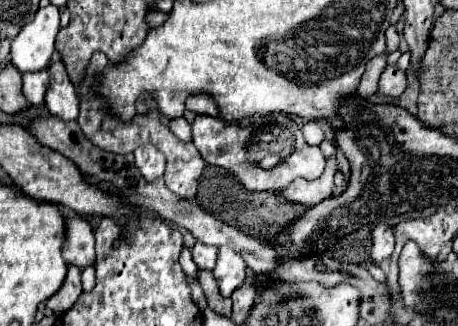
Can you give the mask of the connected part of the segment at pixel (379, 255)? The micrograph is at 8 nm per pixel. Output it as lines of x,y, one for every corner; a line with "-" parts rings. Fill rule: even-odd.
377,224
373,228
373,250
371,250
371,260
375,264
381,264
383,260
389,260
391,252
393,252
393,246
395,246
395,240
393,240
393,228
391,226
385,226
385,224

